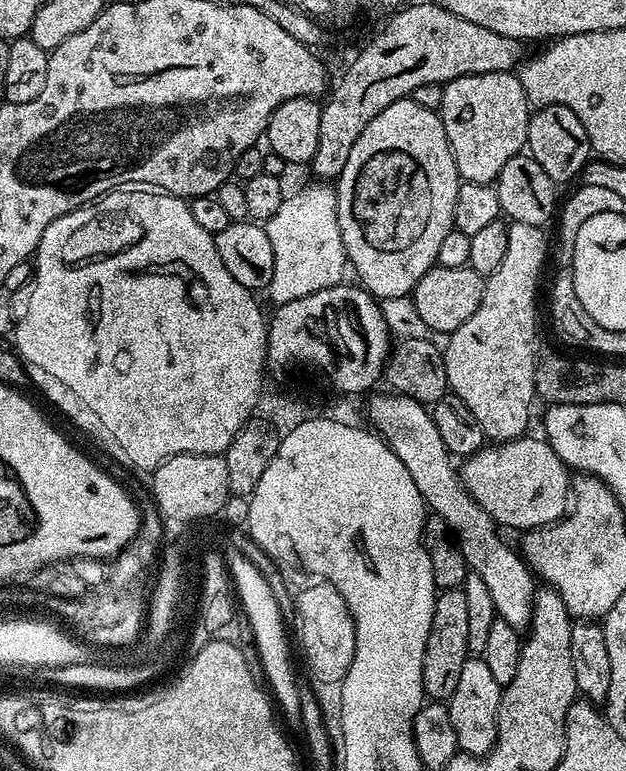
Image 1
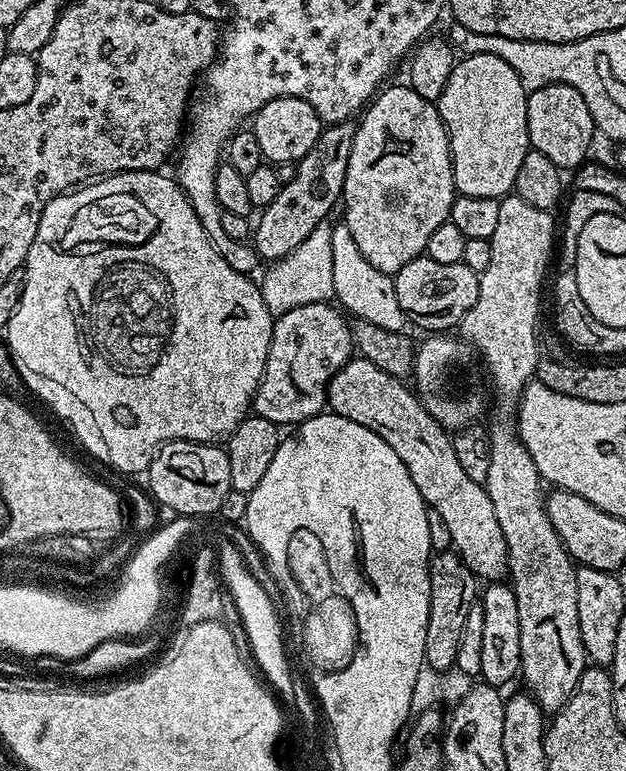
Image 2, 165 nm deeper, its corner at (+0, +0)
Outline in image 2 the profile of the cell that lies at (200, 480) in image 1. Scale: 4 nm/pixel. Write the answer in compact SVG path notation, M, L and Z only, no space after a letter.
M171 440L152 457L146 473L147 491L157 505L166 507L176 516L209 516L219 513L222 498L232 491L230 458L223 447L195 444L189 440Z

